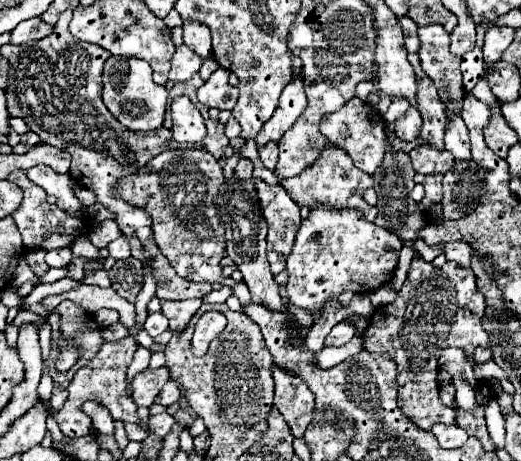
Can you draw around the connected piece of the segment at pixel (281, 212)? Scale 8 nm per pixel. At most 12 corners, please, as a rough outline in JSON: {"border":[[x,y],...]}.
{"border":[[252,179],[268,223],[268,259],[278,275],[300,227],[286,189]]}

